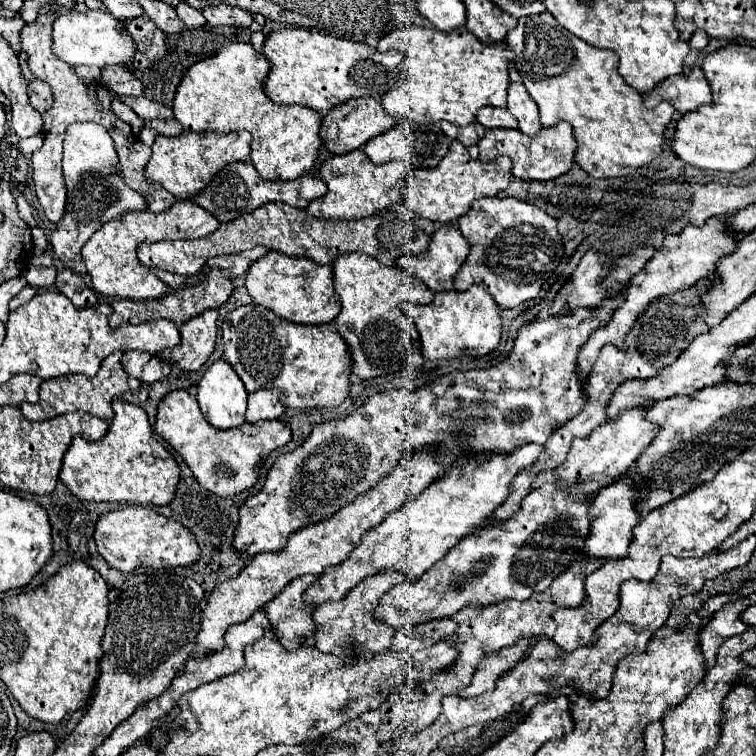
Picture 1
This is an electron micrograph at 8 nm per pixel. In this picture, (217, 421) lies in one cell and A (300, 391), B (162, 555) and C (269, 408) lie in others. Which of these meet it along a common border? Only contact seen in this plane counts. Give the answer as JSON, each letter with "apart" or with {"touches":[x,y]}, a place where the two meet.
{"A":{"touches":[236,373]},"B":"apart","C":{"touches":[246,407]}}

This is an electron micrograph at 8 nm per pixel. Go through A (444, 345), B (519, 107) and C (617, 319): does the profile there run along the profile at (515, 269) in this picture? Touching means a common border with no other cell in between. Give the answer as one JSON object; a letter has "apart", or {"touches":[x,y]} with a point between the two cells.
{"A":{"touches":[485,291]},"B":"apart","C":"apart"}

